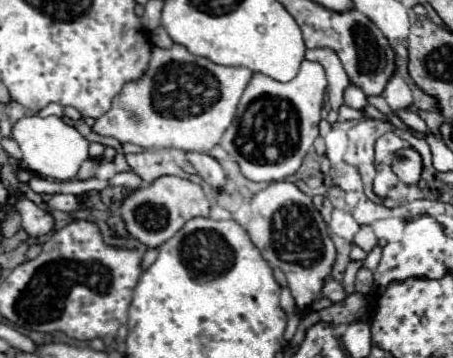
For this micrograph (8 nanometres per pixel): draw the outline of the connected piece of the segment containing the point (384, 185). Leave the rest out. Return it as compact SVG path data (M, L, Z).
M379 164L377 166L377 176L375 176L375 182L373 182L373 192L383 200L383 198L387 198L389 188L393 188L397 184L399 184L399 180L393 174L391 166L389 164Z

